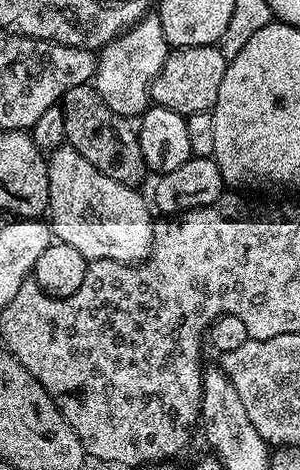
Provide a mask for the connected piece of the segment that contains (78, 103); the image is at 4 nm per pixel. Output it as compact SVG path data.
M91 83L69 88L64 95L62 107L65 114L64 139L67 144L78 150L78 154L82 154L82 158L86 158L90 166L102 170L106 178L114 178L114 182L139 189L144 176L149 175L149 170L142 158L140 137L133 121L122 114L114 114L114 110L106 106L106 102Z

